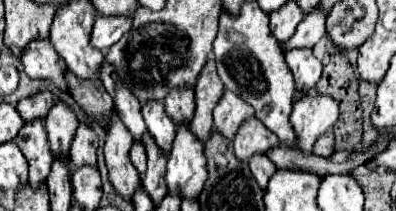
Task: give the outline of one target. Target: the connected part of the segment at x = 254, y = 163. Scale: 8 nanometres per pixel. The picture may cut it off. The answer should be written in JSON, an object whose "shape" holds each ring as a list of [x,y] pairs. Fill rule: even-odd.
{"shape":[[[258,155],[258,157],[250,159],[250,171],[252,171],[256,183],[262,187],[262,191],[266,191],[266,185],[270,181],[270,177],[276,173],[276,165],[268,157]]]}

